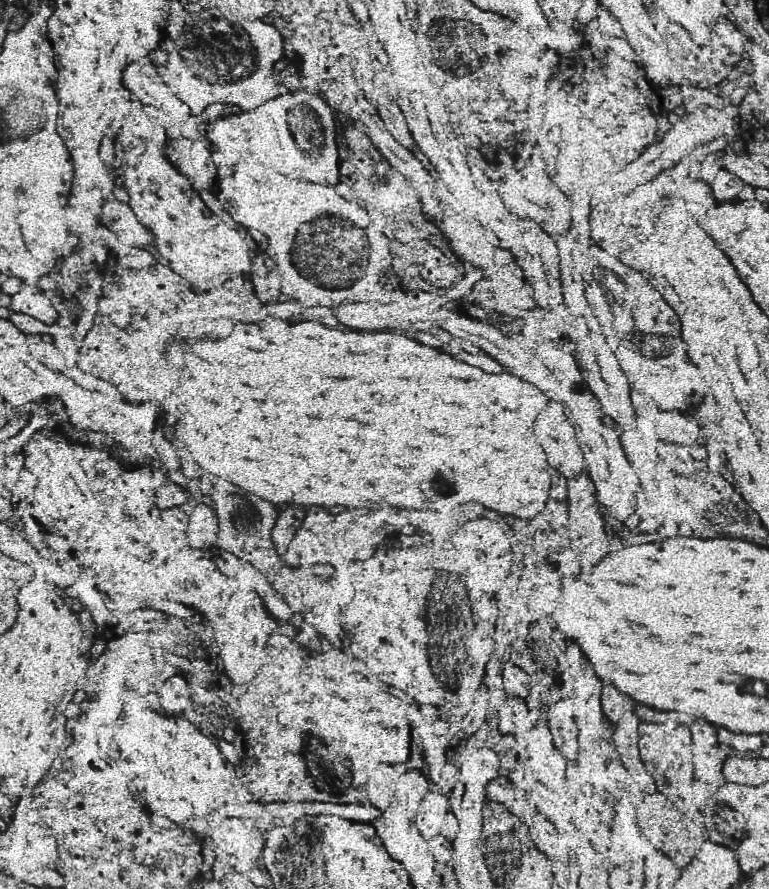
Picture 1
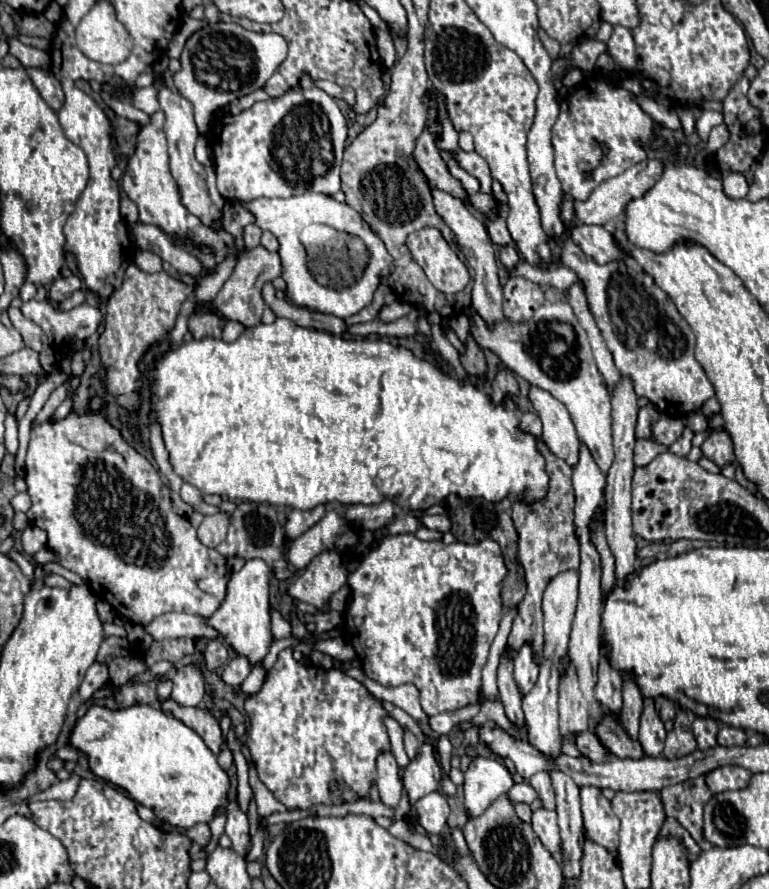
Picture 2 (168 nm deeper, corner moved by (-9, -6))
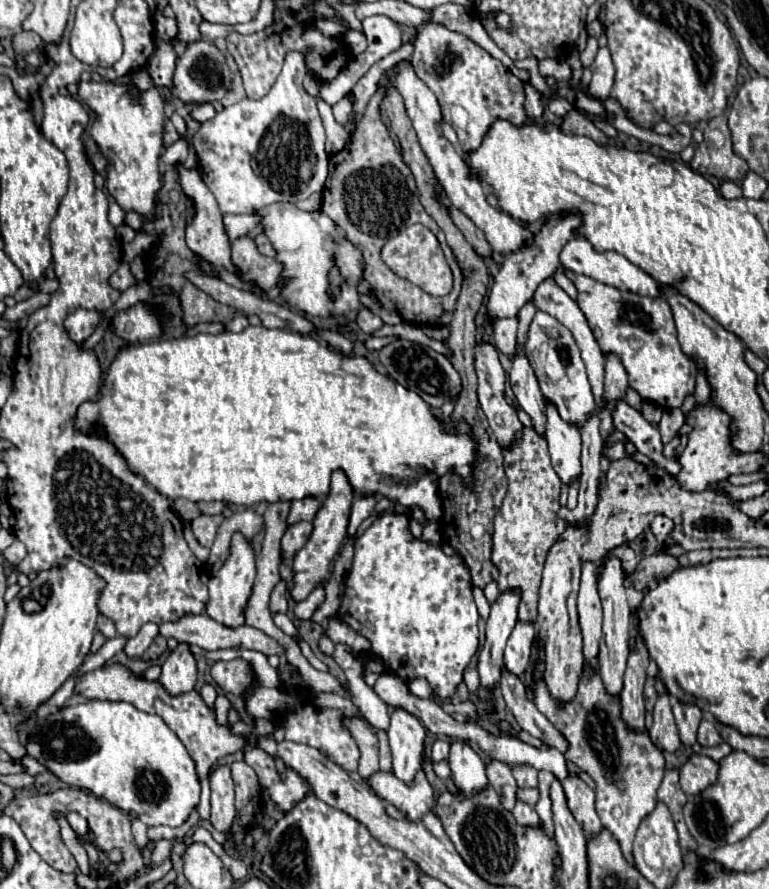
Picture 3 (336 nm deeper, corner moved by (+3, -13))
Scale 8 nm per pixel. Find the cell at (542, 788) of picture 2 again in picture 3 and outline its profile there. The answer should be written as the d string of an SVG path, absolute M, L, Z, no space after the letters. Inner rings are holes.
M516 765L512 767L512 775L518 781L518 787L536 787L538 785L538 771L530 765Z

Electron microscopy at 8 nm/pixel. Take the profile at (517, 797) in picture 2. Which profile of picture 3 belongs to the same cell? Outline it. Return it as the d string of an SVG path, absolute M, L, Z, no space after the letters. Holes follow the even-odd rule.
M528 787L528 789L518 789L518 799L524 799L524 803L528 805L536 805L538 799L540 799L540 793L538 793L538 787Z

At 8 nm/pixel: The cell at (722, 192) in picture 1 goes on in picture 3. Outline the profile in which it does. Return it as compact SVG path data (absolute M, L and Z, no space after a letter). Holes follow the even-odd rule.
M724 181L722 187L720 187L720 193L726 197L726 199L738 199L742 197L742 189L738 183L732 183L732 181Z

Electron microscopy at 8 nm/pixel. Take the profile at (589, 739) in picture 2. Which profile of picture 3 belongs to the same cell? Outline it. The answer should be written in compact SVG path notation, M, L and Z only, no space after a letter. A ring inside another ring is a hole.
M502 667L502 677L500 677L500 693L508 709L512 711L516 723L520 725L520 729L528 731L532 737L540 739L542 743L550 747L556 747L562 753L566 751L568 747L566 739L556 731L556 727L552 727L548 719L544 719L544 715L536 709L532 699L528 699L524 681L504 667Z

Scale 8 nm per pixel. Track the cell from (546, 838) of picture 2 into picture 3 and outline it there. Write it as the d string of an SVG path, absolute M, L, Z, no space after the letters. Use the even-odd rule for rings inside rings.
M516 801L516 807L514 807L514 817L520 825L530 825L530 827L536 827L540 823L540 817L536 813L536 809L524 801Z

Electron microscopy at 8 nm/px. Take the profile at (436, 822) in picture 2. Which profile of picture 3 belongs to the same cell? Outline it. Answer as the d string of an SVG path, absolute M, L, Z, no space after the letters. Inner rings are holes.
M376 771L368 779L364 779L364 785L368 785L380 799L392 803L396 809L404 811L408 819L416 821L422 819L424 813L434 809L434 795L432 787L424 775L424 771L418 771L414 781L406 785L390 771Z

